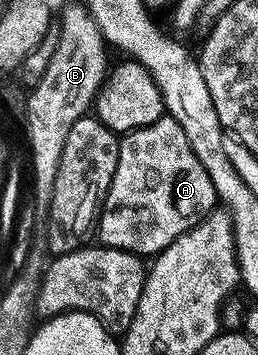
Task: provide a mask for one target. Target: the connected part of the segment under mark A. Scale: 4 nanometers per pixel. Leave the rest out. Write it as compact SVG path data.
M164 118L147 128L129 133L122 140L120 166L116 166L116 178L112 178L112 190L108 190L102 203L102 214L98 221L96 236L105 247L131 252L143 258L157 257L159 252L168 250L184 234L188 234L219 207L219 198L208 172L200 166L200 158L192 150L184 130L175 120Z

